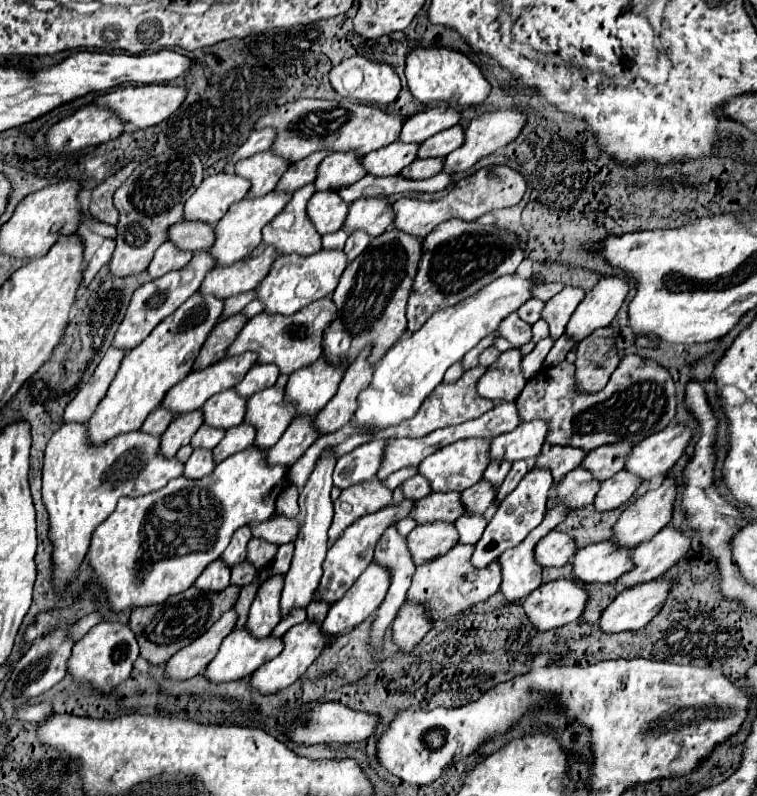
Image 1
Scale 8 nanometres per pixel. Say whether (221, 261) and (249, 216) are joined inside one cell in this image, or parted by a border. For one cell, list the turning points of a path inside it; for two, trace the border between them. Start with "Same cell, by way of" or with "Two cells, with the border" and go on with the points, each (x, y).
Same cell, by way of (241, 238)

